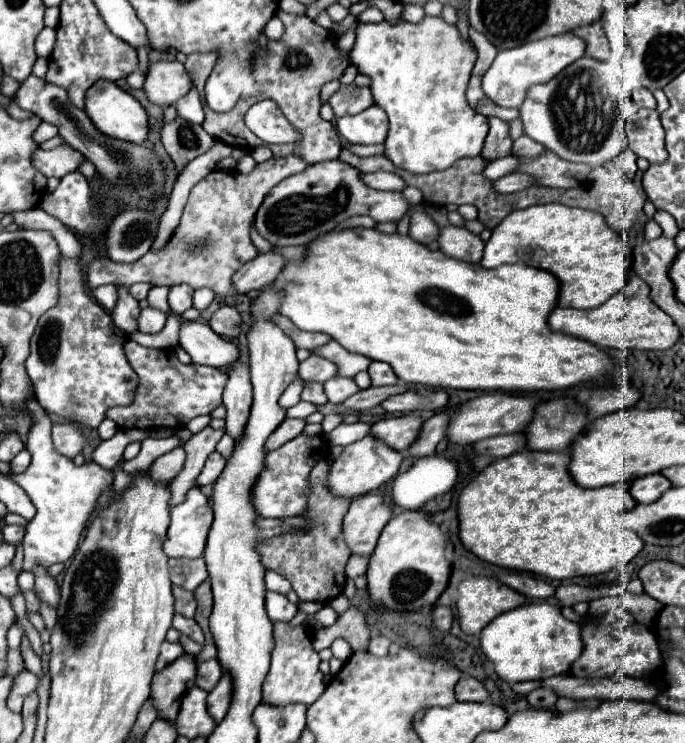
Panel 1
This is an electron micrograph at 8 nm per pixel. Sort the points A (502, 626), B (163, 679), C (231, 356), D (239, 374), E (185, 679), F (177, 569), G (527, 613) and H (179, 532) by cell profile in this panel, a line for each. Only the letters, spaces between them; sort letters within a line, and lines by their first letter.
A G
B E
C
D
F
H

